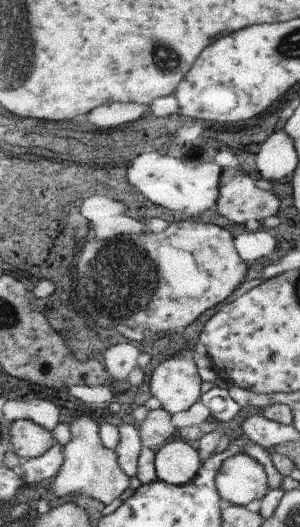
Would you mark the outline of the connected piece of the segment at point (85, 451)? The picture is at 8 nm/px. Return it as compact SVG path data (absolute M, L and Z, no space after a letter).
M90 415L76 416L70 425L72 439L64 447L64 463L49 483L49 489L56 498L68 498L68 495L84 495L110 505L117 500L128 487L130 476L125 473L119 462L116 450L102 443L101 425Z

